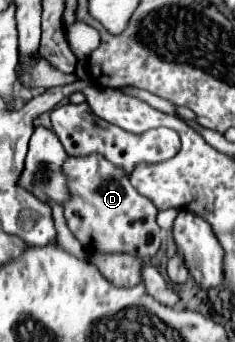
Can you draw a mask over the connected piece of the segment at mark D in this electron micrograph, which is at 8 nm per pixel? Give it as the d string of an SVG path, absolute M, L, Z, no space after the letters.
M89 155L87 159L69 157L63 171L69 177L69 189L73 195L69 203L63 205L65 219L71 233L87 251L129 253L143 261L155 257L161 247L161 229L155 223L157 209L133 189L119 167L105 163L101 155Z

